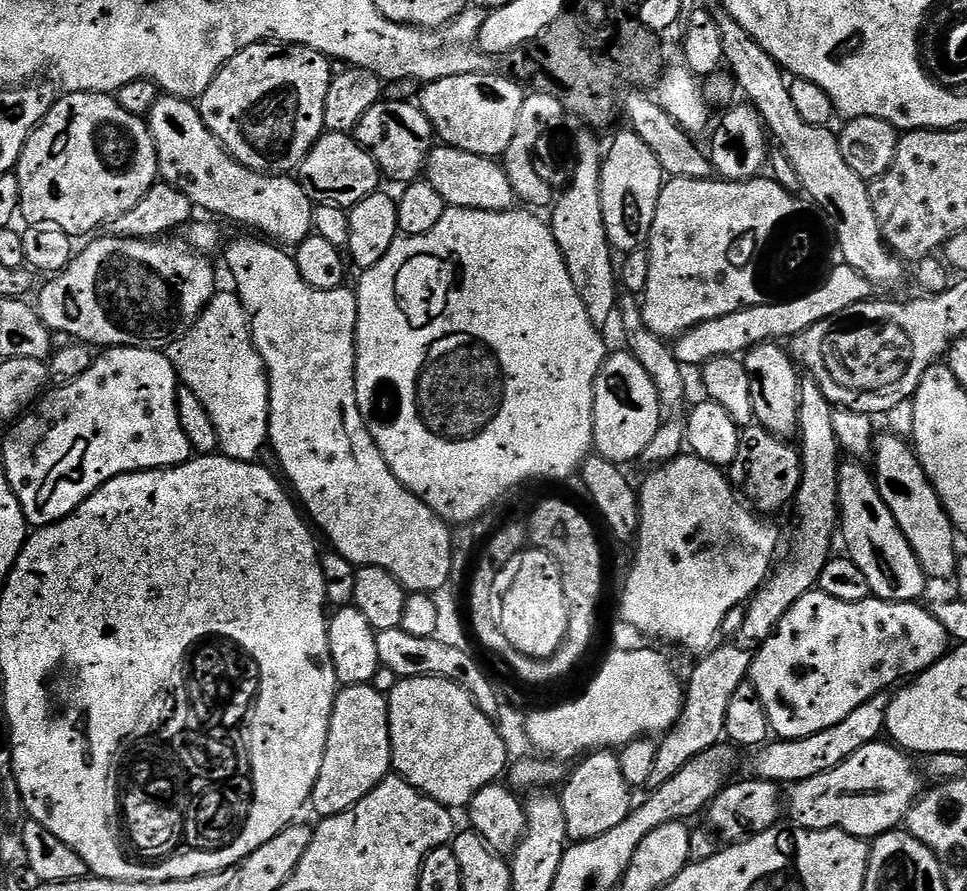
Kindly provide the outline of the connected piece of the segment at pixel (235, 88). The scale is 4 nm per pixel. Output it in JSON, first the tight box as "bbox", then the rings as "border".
{"bbox":[198,44,333,174],"border":[[[252,44],[241,48],[239,54],[220,69],[214,82],[210,82],[210,86],[198,97],[200,116],[208,129],[220,139],[225,150],[242,166],[255,172],[292,174],[299,169],[325,131],[326,94],[332,85],[333,75],[333,61],[304,44]]]}

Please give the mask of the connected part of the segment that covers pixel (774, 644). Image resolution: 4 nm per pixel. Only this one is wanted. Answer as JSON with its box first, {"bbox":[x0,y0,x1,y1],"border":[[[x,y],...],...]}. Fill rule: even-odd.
{"bbox":[750,590,950,740],"border":[[[819,590],[807,592],[805,596],[798,598],[798,602],[794,602],[794,606],[790,606],[790,610],[784,615],[782,622],[778,622],[778,626],[772,631],[772,636],[752,657],[750,683],[755,688],[756,695],[764,703],[764,709],[768,715],[769,729],[782,740],[797,740],[798,738],[806,738],[810,734],[818,734],[830,726],[838,726],[838,722],[842,722],[842,718],[854,714],[854,710],[858,710],[858,706],[862,706],[870,698],[887,693],[889,691],[887,688],[891,684],[897,683],[896,685],[899,685],[905,678],[915,677],[917,674],[925,672],[927,668],[934,667],[941,658],[948,655],[950,637],[946,626],[942,626],[940,619],[927,607],[923,608],[922,605],[923,603],[920,602],[903,604],[893,600],[878,600],[875,598],[859,600],[858,602],[842,602],[838,598]]]}

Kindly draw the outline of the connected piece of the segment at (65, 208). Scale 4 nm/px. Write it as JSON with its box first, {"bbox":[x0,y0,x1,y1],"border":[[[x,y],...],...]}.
{"bbox":[14,92,160,238],"border":[[[70,92],[61,97],[28,136],[14,174],[20,183],[20,212],[25,221],[53,224],[66,230],[69,236],[79,238],[83,232],[95,233],[99,224],[107,225],[138,206],[140,199],[157,183],[160,163],[149,121],[124,109],[115,95]]]}

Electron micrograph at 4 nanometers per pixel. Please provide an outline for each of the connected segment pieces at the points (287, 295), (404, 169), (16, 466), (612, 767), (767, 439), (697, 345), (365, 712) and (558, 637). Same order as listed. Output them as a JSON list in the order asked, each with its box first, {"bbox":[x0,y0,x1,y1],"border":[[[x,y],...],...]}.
[{"bbox":[228,236,452,594],"border":[[[244,236],[241,240],[236,240],[228,248],[228,272],[232,275],[234,291],[244,303],[252,322],[252,340],[256,343],[260,357],[268,368],[268,385],[270,386],[270,422],[268,423],[268,439],[270,447],[282,458],[284,476],[287,483],[292,483],[291,491],[298,497],[303,511],[310,517],[311,523],[317,529],[328,535],[331,547],[344,556],[350,563],[366,568],[385,568],[390,575],[396,577],[409,593],[427,592],[435,594],[442,586],[446,585],[447,578],[451,573],[451,552],[452,552],[452,532],[449,525],[441,520],[435,512],[431,512],[423,502],[418,499],[413,492],[402,486],[398,478],[390,470],[382,450],[376,445],[376,440],[372,436],[372,428],[364,425],[364,416],[360,413],[361,397],[356,394],[356,293],[351,287],[341,286],[334,290],[318,290],[302,278],[298,270],[295,259],[288,256],[283,247],[269,242],[264,238],[251,240]]]},{"bbox":[354,98,434,182],"border":[[[382,98],[370,106],[366,114],[362,114],[362,122],[358,122],[354,138],[376,159],[376,164],[387,179],[389,176],[392,180],[403,182],[421,179],[434,147],[432,123],[424,111],[415,103],[407,104],[404,100],[388,98]]]},{"bbox":[2,346,194,529],"border":[[[119,346],[101,352],[104,353],[93,359],[90,370],[86,370],[82,378],[53,387],[7,429],[2,467],[33,529],[45,528],[66,518],[87,496],[115,476],[147,472],[150,468],[177,468],[194,455],[192,443],[186,438],[178,418],[178,377],[167,355],[154,348]]]},{"bbox":[559,750,634,842],"border":[[[596,750],[585,755],[580,762],[573,772],[571,769],[567,773],[559,793],[562,810],[566,810],[568,839],[572,842],[598,838],[606,834],[606,830],[614,830],[614,826],[623,822],[634,807],[634,789],[628,784],[615,751]]]},{"bbox":[730,426,803,514],"border":[[[748,426],[741,431],[738,458],[730,465],[730,479],[737,489],[743,492],[744,488],[745,494],[749,496],[747,499],[761,513],[772,514],[768,512],[776,512],[787,504],[789,507],[796,499],[796,491],[800,488],[803,477],[802,452],[795,443],[776,436],[761,426]]]},{"bbox":[674,262,874,366],"border":[[[843,262],[837,264],[836,272],[829,271],[823,281],[804,290],[806,292],[794,297],[793,300],[780,298],[766,304],[750,304],[739,308],[734,314],[726,314],[722,318],[702,322],[686,330],[674,340],[674,351],[678,362],[681,366],[689,366],[688,364],[702,366],[710,362],[714,356],[739,357],[759,344],[788,342],[793,336],[810,330],[814,322],[834,318],[850,306],[873,299],[874,284],[867,276],[854,270],[854,266]]]},{"bbox":[310,684,392,817],"border":[[[349,684],[341,687],[332,707],[332,721],[328,731],[326,754],[322,758],[322,770],[318,774],[318,782],[314,786],[310,801],[311,807],[316,807],[317,817],[333,816],[350,810],[358,802],[362,802],[362,798],[366,798],[366,794],[370,794],[370,790],[381,784],[392,771],[387,695],[383,691],[380,693],[372,684]]]},{"bbox":[498,546,570,661],"border":[[[535,546],[525,547],[524,551],[514,554],[511,563],[516,567],[516,573],[508,584],[508,589],[502,592],[498,600],[498,615],[502,630],[506,630],[506,638],[510,638],[510,646],[516,652],[526,654],[535,660],[548,661],[562,646],[570,626],[570,610],[566,602],[566,590],[562,586],[562,570],[556,558],[544,548]]]}]

